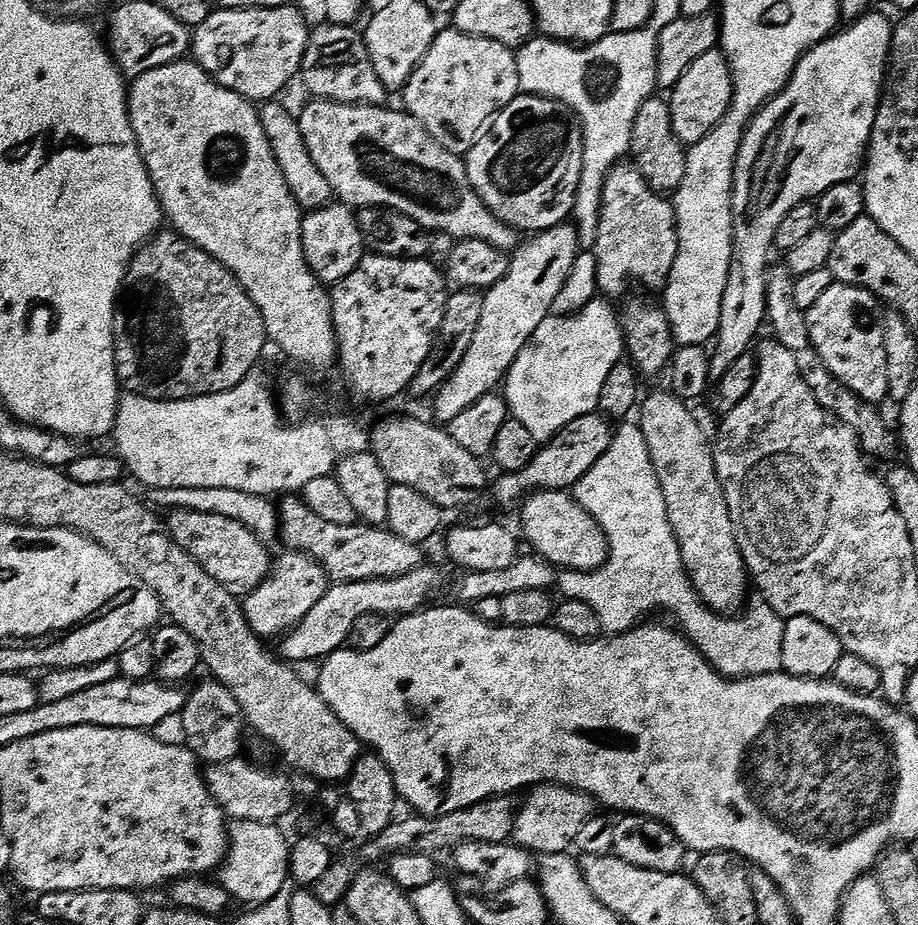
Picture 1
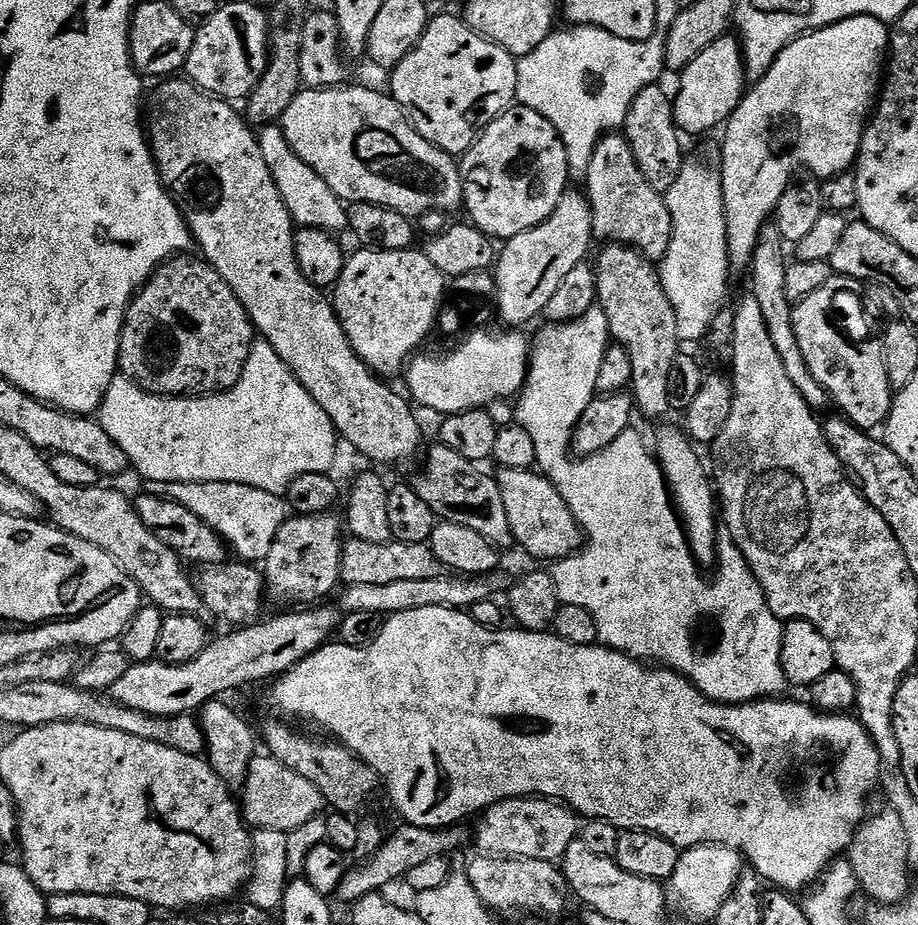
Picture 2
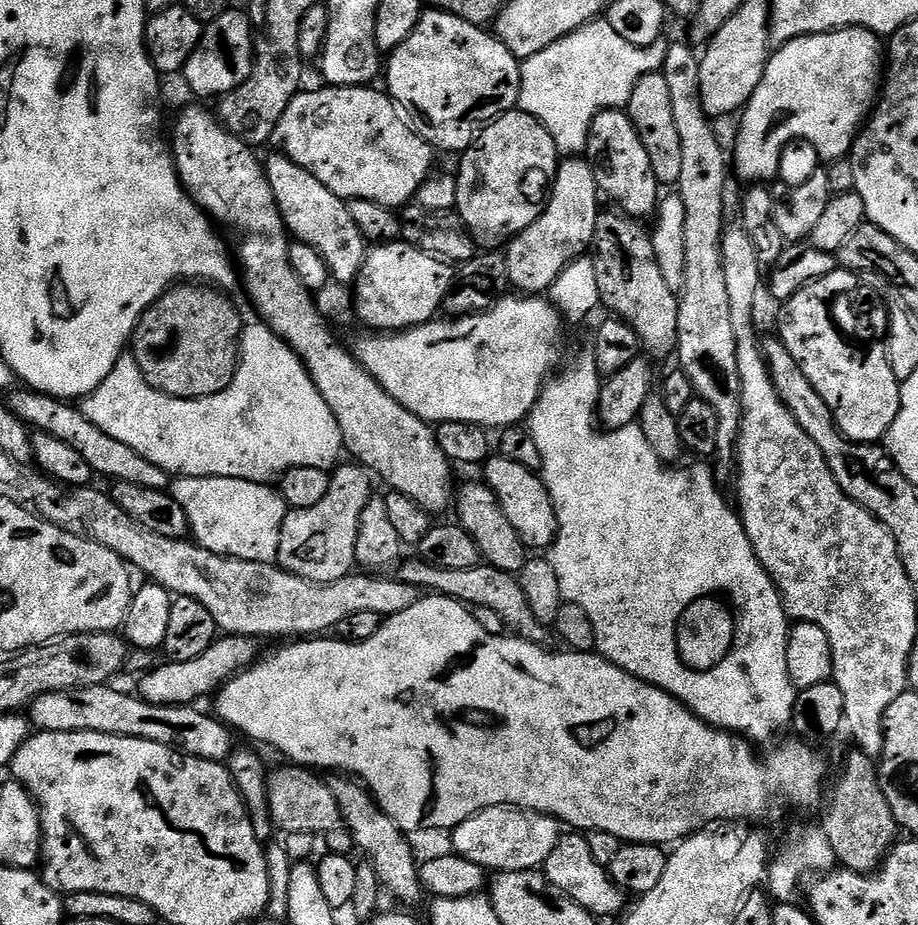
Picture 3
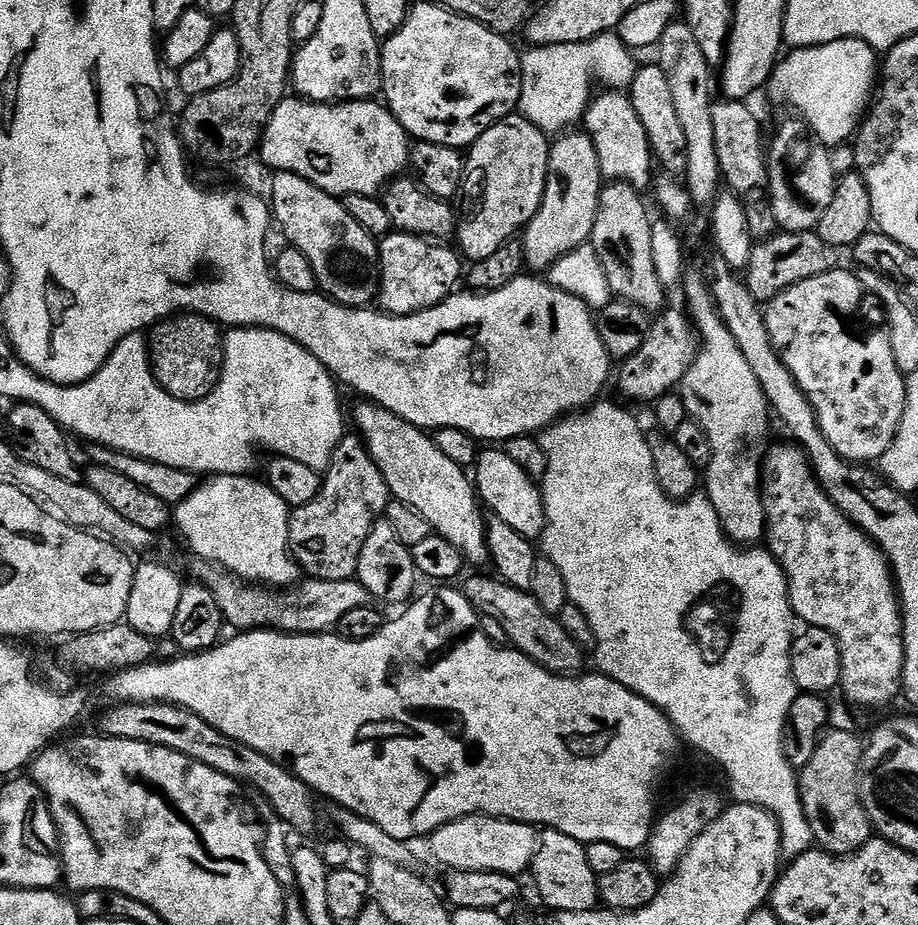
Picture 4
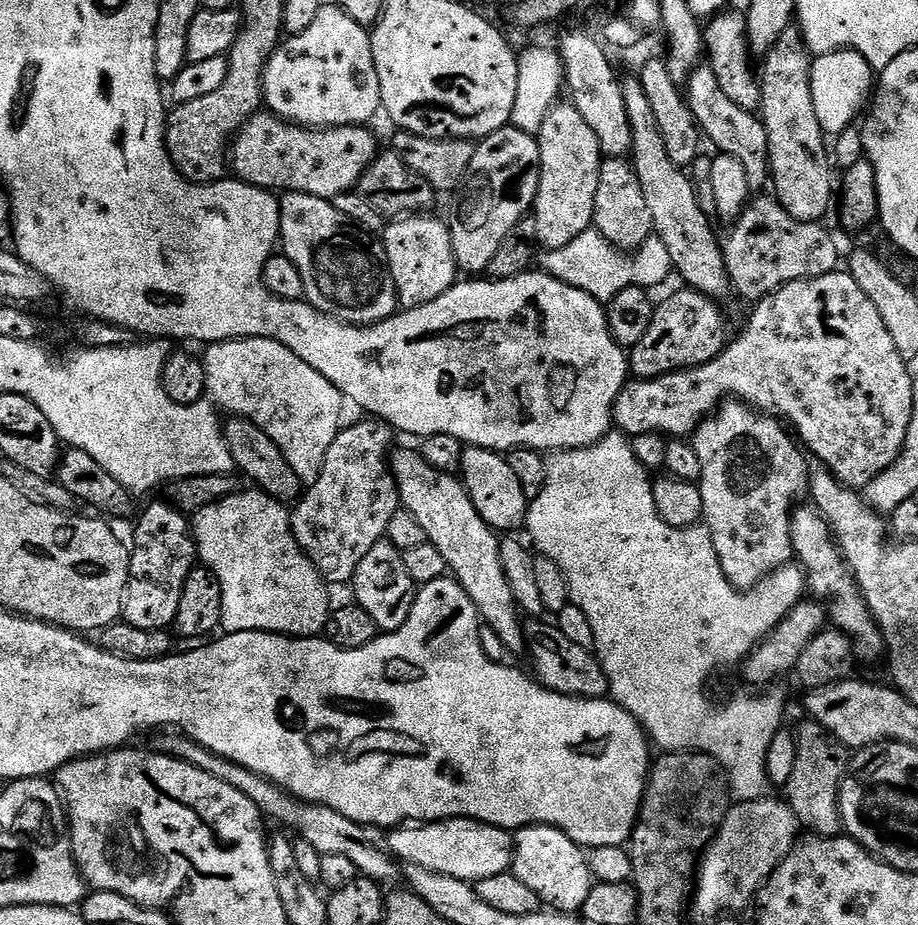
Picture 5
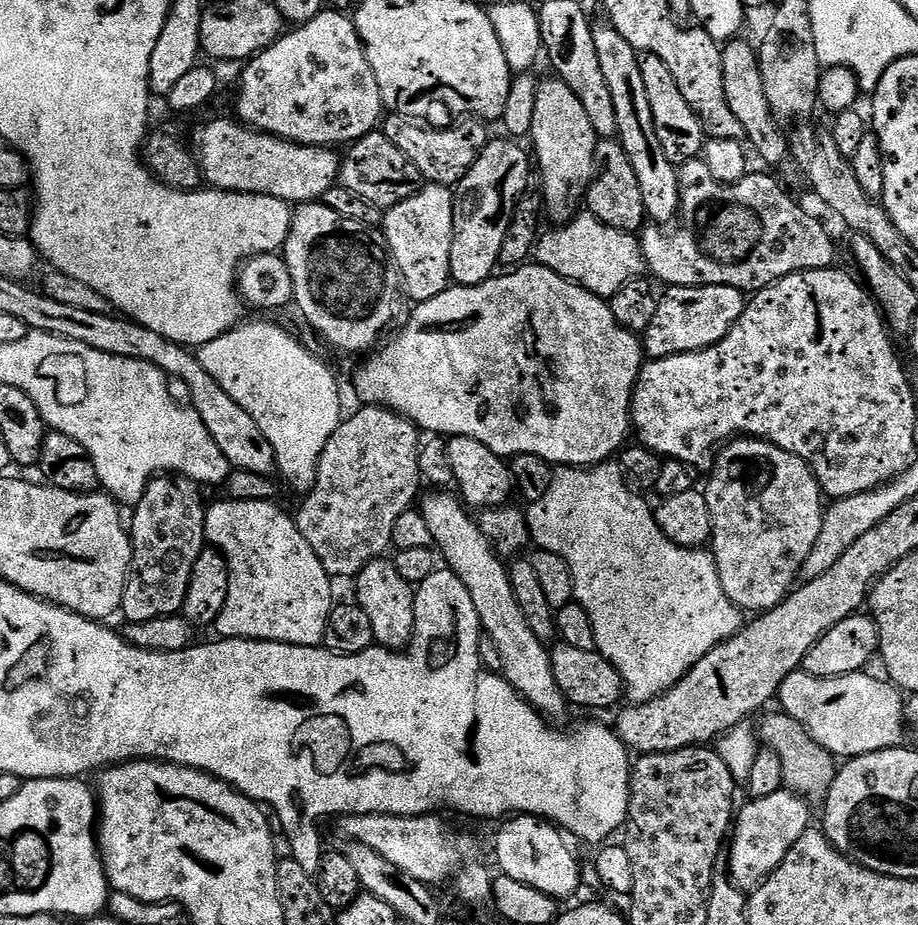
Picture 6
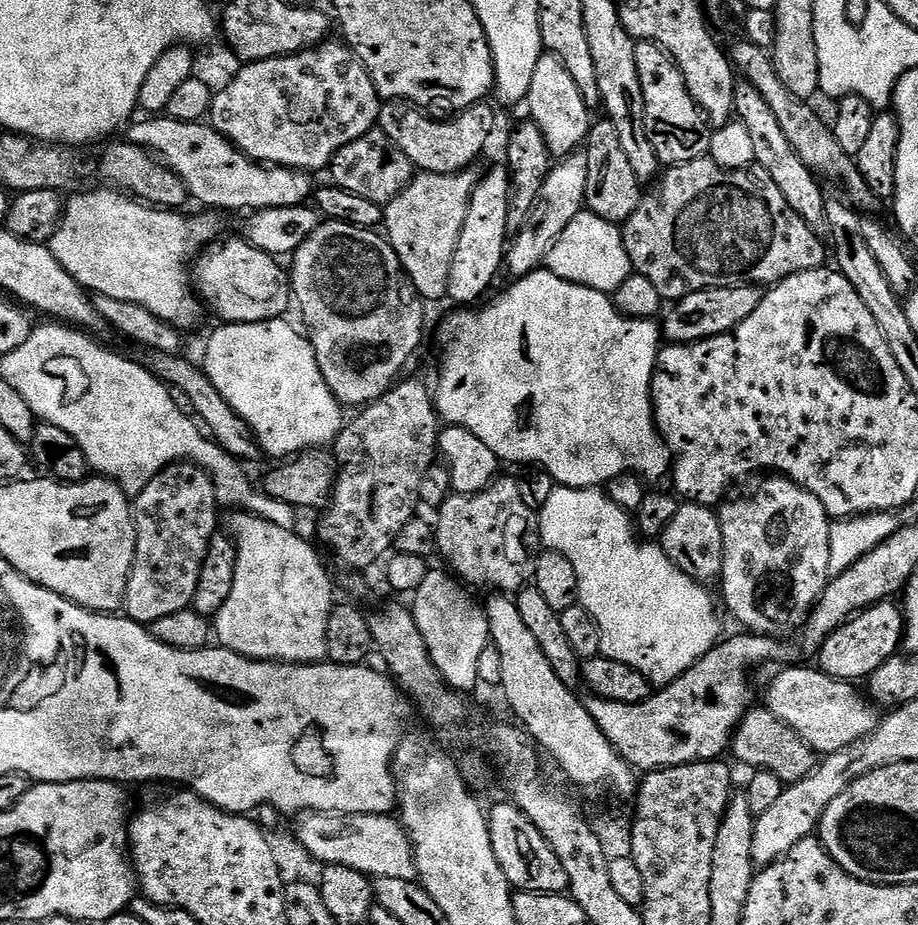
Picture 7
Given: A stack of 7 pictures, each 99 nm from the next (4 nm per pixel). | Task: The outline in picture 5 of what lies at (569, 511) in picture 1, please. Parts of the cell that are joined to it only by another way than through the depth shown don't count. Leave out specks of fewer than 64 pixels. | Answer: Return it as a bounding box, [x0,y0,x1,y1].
[459,447,530,534]

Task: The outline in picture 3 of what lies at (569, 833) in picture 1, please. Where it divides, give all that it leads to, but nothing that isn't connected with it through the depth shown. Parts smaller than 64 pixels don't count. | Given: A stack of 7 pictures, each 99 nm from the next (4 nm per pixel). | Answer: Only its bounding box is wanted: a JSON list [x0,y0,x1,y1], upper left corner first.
[451,806,562,873]

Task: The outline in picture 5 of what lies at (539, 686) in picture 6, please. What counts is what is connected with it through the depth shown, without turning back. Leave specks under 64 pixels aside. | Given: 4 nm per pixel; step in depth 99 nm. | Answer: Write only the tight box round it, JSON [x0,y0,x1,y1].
[390,447,526,653]

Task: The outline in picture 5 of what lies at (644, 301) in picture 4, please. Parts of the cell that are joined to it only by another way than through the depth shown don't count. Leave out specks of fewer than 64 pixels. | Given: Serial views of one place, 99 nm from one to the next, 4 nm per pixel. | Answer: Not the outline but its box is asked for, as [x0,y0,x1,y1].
[592,158,653,250]

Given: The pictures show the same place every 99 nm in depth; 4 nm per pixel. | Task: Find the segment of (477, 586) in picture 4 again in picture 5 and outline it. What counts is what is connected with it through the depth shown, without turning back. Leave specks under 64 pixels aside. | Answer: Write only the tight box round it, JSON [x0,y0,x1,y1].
[524,618,609,700]

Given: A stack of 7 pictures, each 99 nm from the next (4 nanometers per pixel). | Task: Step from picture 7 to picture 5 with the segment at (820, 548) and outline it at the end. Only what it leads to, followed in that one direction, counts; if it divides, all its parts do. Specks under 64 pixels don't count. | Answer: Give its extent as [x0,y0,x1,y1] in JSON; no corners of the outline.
[690,398,810,590]

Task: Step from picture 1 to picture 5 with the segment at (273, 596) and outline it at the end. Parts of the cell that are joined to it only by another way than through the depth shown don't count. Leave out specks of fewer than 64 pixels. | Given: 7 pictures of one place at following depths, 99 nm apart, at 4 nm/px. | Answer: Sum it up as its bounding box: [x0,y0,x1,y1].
[291,418,402,585]

